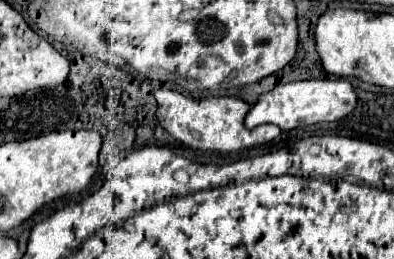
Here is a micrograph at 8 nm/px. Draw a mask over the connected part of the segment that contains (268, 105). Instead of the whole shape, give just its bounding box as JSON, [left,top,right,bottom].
[245,80,357,130]

